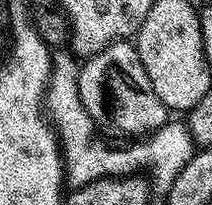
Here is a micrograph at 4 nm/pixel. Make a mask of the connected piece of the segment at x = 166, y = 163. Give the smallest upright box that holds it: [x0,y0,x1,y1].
[63,119,195,189]

